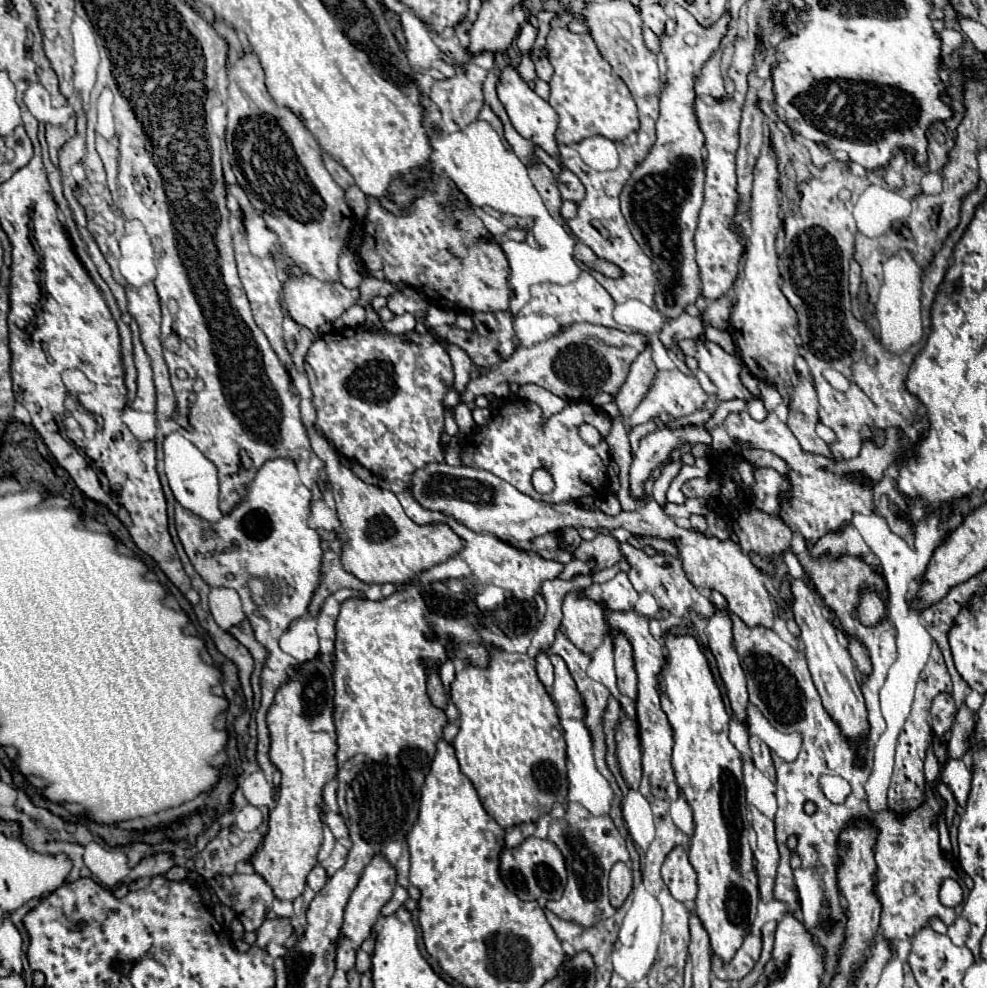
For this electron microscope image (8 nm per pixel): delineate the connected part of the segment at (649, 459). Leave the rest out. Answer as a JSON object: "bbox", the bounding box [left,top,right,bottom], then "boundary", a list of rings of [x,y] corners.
{"bbox":[630,426,712,502],"boundary":[[[686,426],[680,430],[662,428],[640,440],[640,448],[634,454],[634,462],[630,466],[630,494],[636,502],[644,498],[644,484],[650,478],[652,468],[660,466],[674,448],[680,448],[686,442],[704,442],[710,446],[712,438],[704,432],[702,426]]]}

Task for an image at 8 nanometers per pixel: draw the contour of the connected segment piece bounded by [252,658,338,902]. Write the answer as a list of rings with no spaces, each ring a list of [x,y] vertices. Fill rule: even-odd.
[[[320,658],[300,664],[298,666],[298,680],[284,684],[278,694],[276,702],[272,704],[268,712],[268,728],[270,728],[270,760],[274,766],[282,772],[280,780],[280,794],[276,800],[274,810],[270,812],[270,822],[268,822],[268,834],[264,838],[262,852],[258,852],[252,858],[252,868],[256,874],[260,874],[266,884],[272,888],[274,896],[278,900],[288,900],[294,902],[294,898],[302,896],[304,886],[306,886],[306,876],[310,870],[318,864],[316,856],[322,846],[322,790],[324,786],[334,780],[336,776],[336,728],[334,728],[334,682],[332,674],[324,666]]]

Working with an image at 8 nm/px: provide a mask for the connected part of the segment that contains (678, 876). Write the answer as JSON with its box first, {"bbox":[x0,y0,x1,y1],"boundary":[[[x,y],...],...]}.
{"bbox":[662,846,698,900],"boundary":[[[678,846],[674,848],[662,866],[662,880],[666,882],[670,894],[680,900],[694,900],[698,886],[696,886],[696,872],[688,862],[688,850]]]}

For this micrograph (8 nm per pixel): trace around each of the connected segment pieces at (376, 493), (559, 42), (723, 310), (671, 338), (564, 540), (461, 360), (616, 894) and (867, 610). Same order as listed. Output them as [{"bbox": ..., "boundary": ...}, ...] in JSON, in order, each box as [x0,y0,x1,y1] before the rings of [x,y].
[{"bbox":[293,373,464,586],"boundary":[[[298,373],[293,381],[301,396],[299,406],[301,418],[304,426],[308,428],[312,450],[326,464],[326,474],[332,484],[336,516],[340,522],[338,538],[344,542],[340,548],[340,562],[344,570],[366,584],[402,586],[416,578],[418,574],[456,556],[464,548],[464,540],[454,530],[450,530],[450,526],[446,526],[444,522],[432,522],[430,526],[418,526],[416,522],[410,522],[394,492],[374,484],[366,484],[350,468],[340,464],[336,450],[328,444],[324,436],[320,436],[312,428],[316,420],[316,411],[312,404],[312,391],[306,374]]]},{"bbox":[548,26,638,146],"boundary":[[[554,26],[548,34],[548,52],[550,64],[554,66],[548,104],[560,118],[556,130],[556,140],[560,144],[570,146],[596,134],[612,142],[622,142],[630,132],[638,130],[638,114],[630,90],[612,74],[610,64],[600,56],[588,34],[574,34],[566,26]]]},{"bbox":[702,298,730,330],"boundary":[[[720,298],[720,300],[714,300],[706,312],[702,312],[702,318],[714,326],[714,328],[720,328],[720,330],[726,330],[728,328],[728,318],[730,318],[730,302]]]},{"bbox":[658,314,702,350],"boundary":[[[682,314],[680,318],[672,320],[658,332],[658,340],[666,350],[672,350],[672,344],[682,338],[696,338],[702,334],[702,320],[694,318],[690,314]]]},{"bbox":[556,528,580,552],"boundary":[[[560,528],[560,530],[556,530],[556,534],[558,534],[560,548],[564,548],[568,552],[572,552],[572,550],[578,548],[578,544],[580,544],[578,530],[574,530],[574,528]]]},{"bbox":[448,344,472,394],"boundary":[[[448,344],[448,354],[452,358],[452,364],[454,364],[454,390],[458,394],[462,394],[462,390],[466,390],[466,384],[470,382],[470,370],[472,370],[472,360],[456,346]]]},{"bbox":[609,862,632,908],"boundary":[[[618,862],[609,874],[609,900],[612,908],[624,904],[628,894],[632,892],[632,872],[626,864]]]},{"bbox":[858,592,886,626],"boundary":[[[874,592],[862,596],[862,602],[860,602],[860,606],[858,606],[858,618],[860,618],[866,626],[876,624],[880,618],[884,618],[884,614],[886,614],[886,608],[884,608],[882,600],[880,600]]]}]

